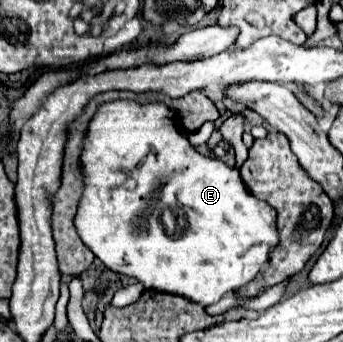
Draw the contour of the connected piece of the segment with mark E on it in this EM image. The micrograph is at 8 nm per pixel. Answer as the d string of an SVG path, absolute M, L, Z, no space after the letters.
M111 101L111 103L101 105L97 109L95 117L89 123L87 143L85 143L85 151L81 155L81 161L83 161L83 171L85 171L85 193L83 193L83 199L79 203L75 225L77 225L77 231L79 231L81 239L83 239L83 243L95 253L95 257L99 257L103 261L103 265L107 269L123 273L123 275L129 275L129 277L135 277L147 289L181 295L181 297L187 297L189 301L201 303L205 307L213 305L225 293L233 293L233 291L245 287L249 281L253 281L257 277L257 273L269 263L269 253L279 243L277 211L271 205L267 205L265 201L255 199L245 189L245 183L241 181L237 169L227 167L219 159L203 157L201 153L197 153L189 145L187 135L181 135L181 131L177 131L177 127L173 127L173 119L169 119L169 109L165 105L161 105L161 103L139 105L135 101Z

